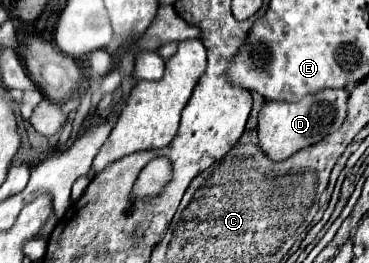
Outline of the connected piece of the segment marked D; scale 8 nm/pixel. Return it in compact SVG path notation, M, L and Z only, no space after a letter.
M321 90L317 94L303 96L299 102L265 102L259 110L259 146L271 160L285 160L295 152L321 142L331 132L339 130L347 116L347 90Z

